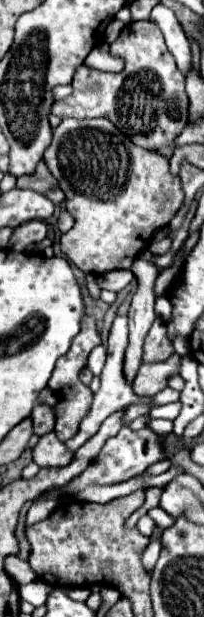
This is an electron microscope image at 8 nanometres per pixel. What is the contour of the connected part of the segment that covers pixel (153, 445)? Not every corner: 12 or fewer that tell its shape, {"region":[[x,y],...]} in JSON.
{"region":[[128,427],[106,441],[98,463],[68,483],[64,495],[112,485],[162,461],[150,427]]}

